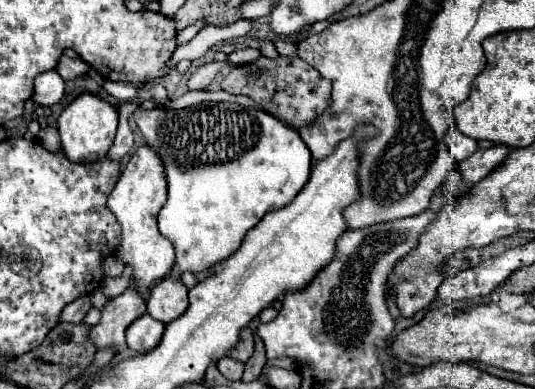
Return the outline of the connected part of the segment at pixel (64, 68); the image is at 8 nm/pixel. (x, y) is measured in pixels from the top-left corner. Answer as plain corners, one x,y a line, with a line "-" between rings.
60,56
56,70
64,80
74,80
74,78
78,78
78,76
88,72
88,64
84,60
80,60
80,58
72,60
68,56

